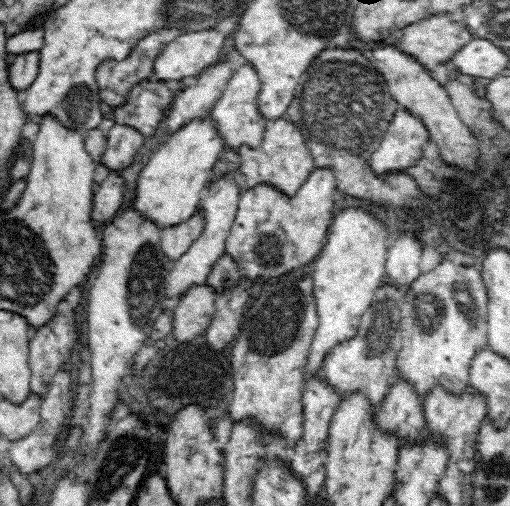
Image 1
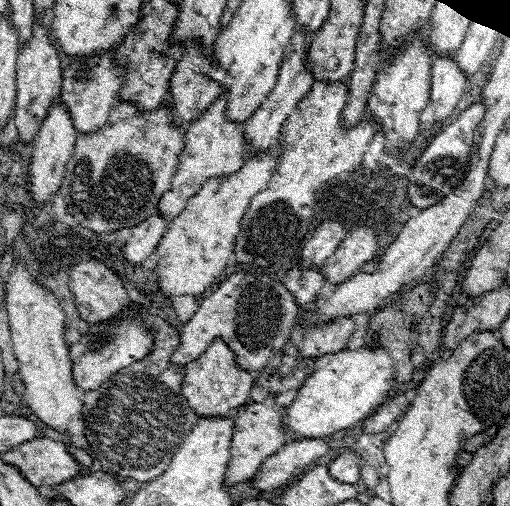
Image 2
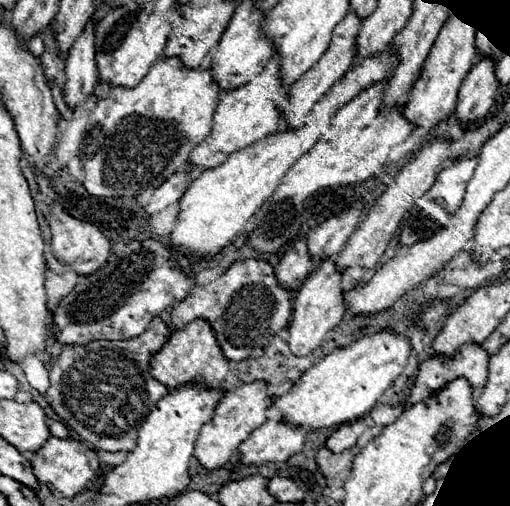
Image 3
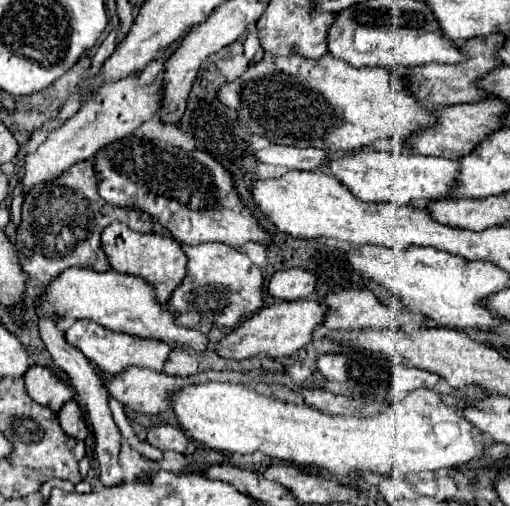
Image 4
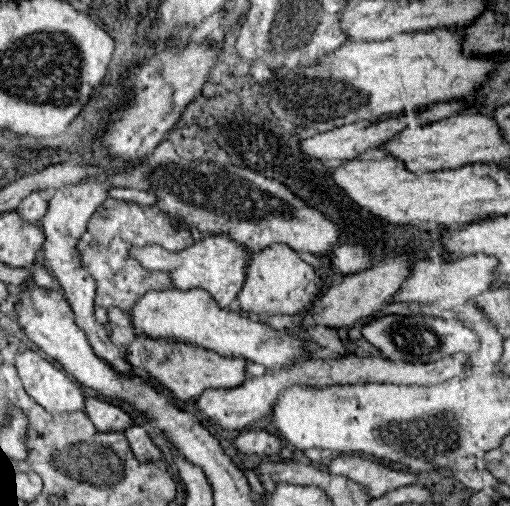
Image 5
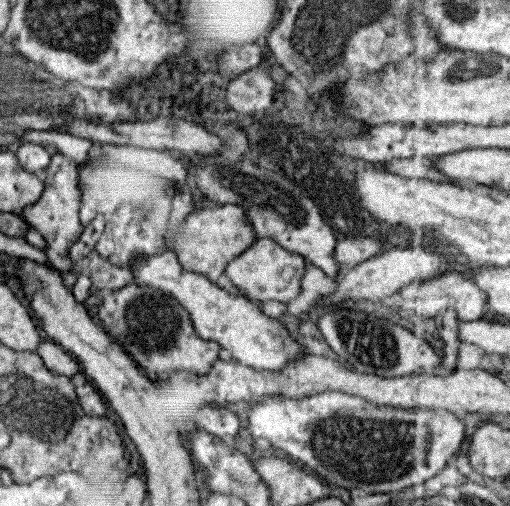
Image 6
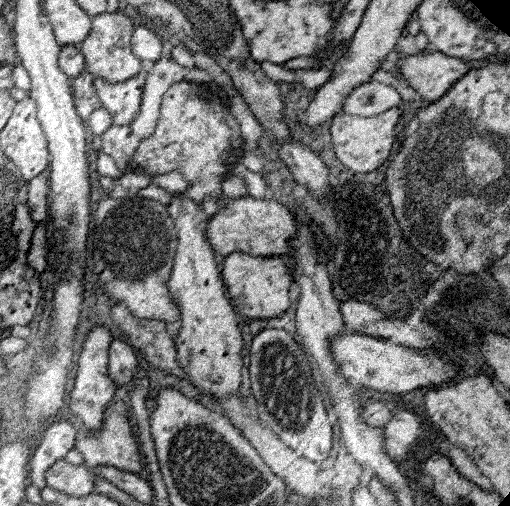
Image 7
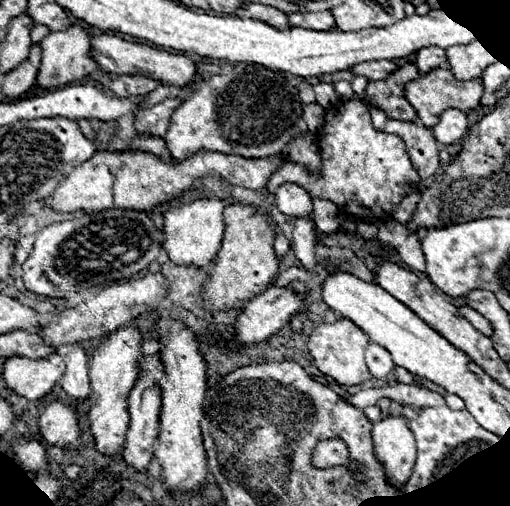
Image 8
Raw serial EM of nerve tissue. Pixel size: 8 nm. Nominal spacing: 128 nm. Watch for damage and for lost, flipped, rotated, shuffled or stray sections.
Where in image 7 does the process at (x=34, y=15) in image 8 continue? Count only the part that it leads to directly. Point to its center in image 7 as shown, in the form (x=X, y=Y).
(x=60, y=439)

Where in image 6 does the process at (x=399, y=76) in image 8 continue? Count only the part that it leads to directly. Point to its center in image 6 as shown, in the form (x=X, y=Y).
(x=56, y=216)

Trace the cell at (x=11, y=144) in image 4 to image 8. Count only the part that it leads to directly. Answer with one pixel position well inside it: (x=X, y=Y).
(x=451, y=127)

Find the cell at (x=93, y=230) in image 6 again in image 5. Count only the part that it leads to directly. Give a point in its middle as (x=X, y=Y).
(x=121, y=319)

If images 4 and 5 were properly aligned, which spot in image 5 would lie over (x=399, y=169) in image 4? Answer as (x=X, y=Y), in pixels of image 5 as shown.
(x=418, y=137)

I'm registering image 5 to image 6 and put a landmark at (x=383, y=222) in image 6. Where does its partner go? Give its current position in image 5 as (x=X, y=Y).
(x=393, y=210)

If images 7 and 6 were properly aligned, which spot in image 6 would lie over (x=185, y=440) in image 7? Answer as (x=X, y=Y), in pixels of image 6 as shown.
(x=322, y=441)

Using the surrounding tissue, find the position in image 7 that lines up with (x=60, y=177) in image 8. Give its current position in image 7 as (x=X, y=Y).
(x=217, y=431)

